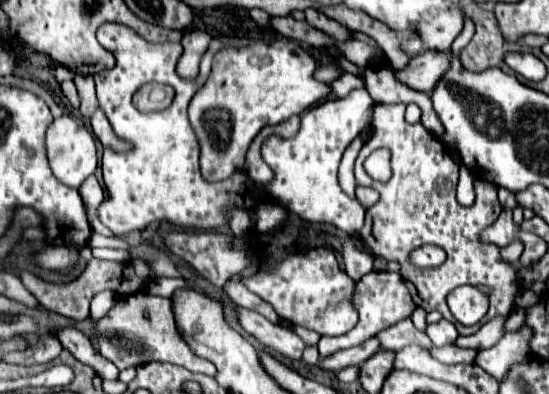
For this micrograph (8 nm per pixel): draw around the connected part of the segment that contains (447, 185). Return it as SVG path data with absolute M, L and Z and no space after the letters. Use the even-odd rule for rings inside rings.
M375 104L375 114L373 114L373 136L363 144L357 160L355 160L355 178L359 186L371 186L381 194L381 200L367 210L367 220L371 222L371 238L369 238L369 246L373 250L375 256L383 256L385 260L397 260L403 266L403 280L411 282L417 288L419 298L415 298L415 304L421 306L423 310L431 312L431 310L439 310L442 317L449 322L455 324L457 332L461 336L473 334L477 332L485 320L493 320L499 314L509 314L513 310L513 294L519 288L517 286L517 270L515 266L503 264L501 254L499 254L499 246L483 242L481 240L481 232L493 224L493 220L501 214L499 208L499 200L497 200L497 186L489 184L487 180L475 180L475 202L473 206L465 208L457 202L455 198L455 188L457 188L457 178L459 178L459 170L457 164L451 160L451 154L443 148L443 144L439 142L439 138L435 138L433 134L429 134L421 124L407 124L405 122L405 104ZM377 148L389 148L391 150L391 166L393 166L393 178L389 182L375 182L373 178L369 178L363 170L363 162L365 158L377 150ZM425 244L433 244L445 250L447 258L441 266L437 268L413 268L413 264L409 264L409 256L415 248L421 248ZM463 284L485 284L491 286L493 292L489 294L489 312L487 316L477 322L475 326L463 326L451 314L447 308L447 294Z

